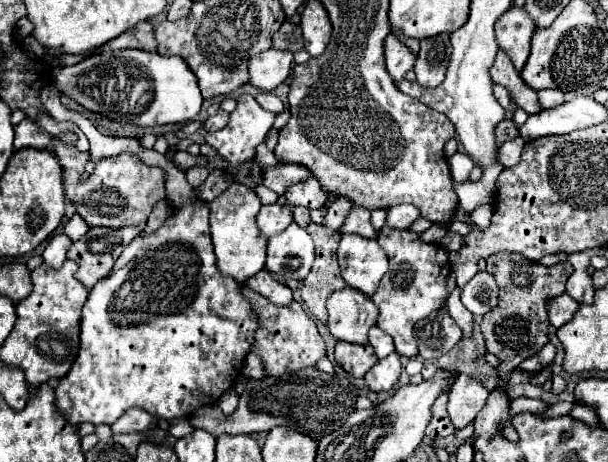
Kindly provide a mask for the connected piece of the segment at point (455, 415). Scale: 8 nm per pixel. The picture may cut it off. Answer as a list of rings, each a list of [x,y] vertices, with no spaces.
[[[461,373],[459,379],[455,381],[451,393],[449,393],[449,415],[451,415],[451,423],[455,425],[455,429],[463,429],[467,427],[475,415],[483,409],[485,401],[489,397],[489,391],[483,387],[481,381]]]

